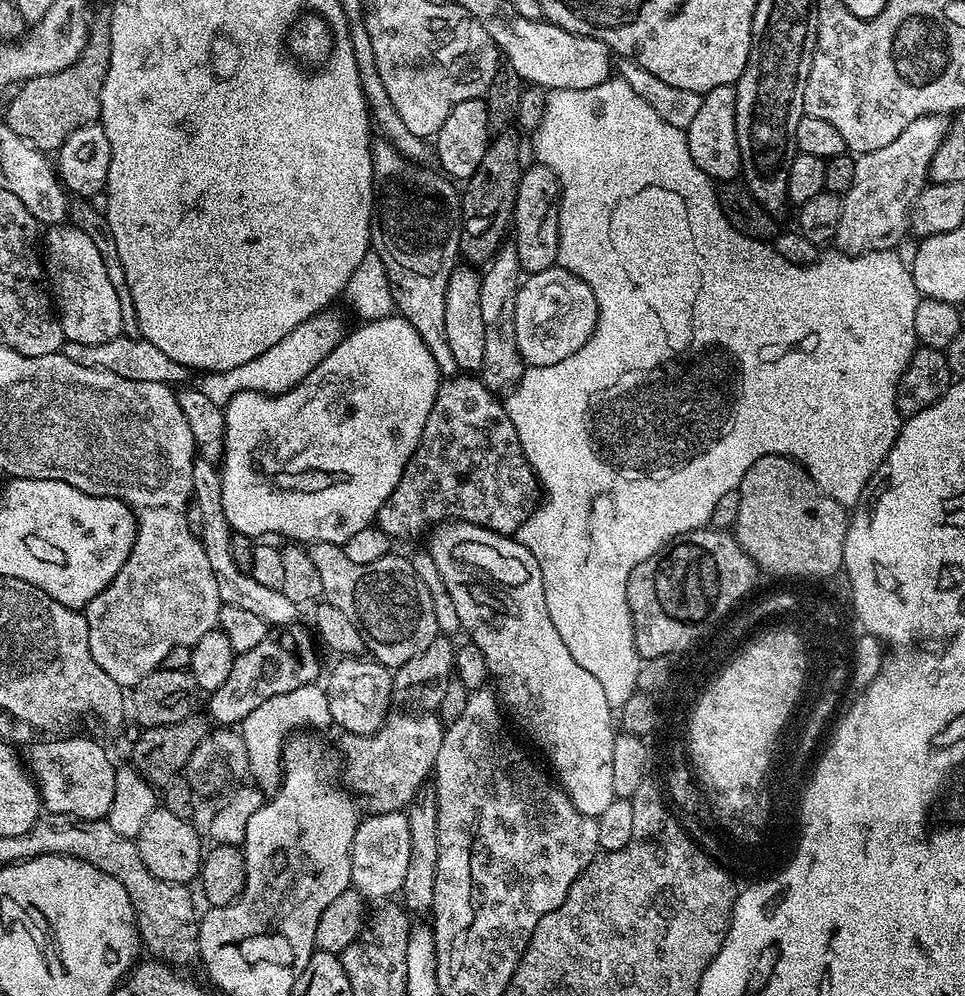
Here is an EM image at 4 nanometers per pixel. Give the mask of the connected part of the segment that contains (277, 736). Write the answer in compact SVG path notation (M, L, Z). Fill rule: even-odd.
M319 683L307 684L292 690L290 694L282 694L262 702L240 725L249 760L249 775L251 779L255 779L255 785L265 795L275 793L283 780L283 750L289 734L296 730L294 728L306 725L312 728L330 728L333 725L328 693Z

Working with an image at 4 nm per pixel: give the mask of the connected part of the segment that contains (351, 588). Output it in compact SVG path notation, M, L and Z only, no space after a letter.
M322 542L307 545L310 558L322 577L323 599L338 606L364 635L367 651L377 664L395 670L410 662L414 654L422 654L434 638L441 635L438 618L434 618L434 602L426 582L418 578L407 555L390 554L378 562L350 562L339 544Z

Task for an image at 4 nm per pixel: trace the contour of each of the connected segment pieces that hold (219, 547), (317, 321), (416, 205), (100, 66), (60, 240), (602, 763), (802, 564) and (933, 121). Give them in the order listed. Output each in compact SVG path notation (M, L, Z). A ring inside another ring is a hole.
M197 458L192 467L192 489L194 491L194 502L202 509L203 515L203 532L199 540L205 548L207 561L210 562L215 581L218 582L218 594L220 595L221 604L239 606L242 610L249 611L250 614L258 614L258 618L262 618L269 626L276 626L276 624L284 624L280 626L291 625L295 621L292 619L295 618L296 612L298 612L298 605L290 602L290 598L286 598L286 594L282 594L279 588L261 586L259 582L254 582L251 572L243 572L238 570L238 566L234 566L234 554L232 553L232 537L234 533L232 527L226 522L226 514L222 510L222 486L220 485L219 467L206 459Z
M325 310L306 318L302 326L290 330L278 346L270 346L266 354L258 354L258 358L252 359L251 362L245 362L242 366L234 366L234 370L225 372L208 372L201 375L198 380L198 387L206 398L211 398L213 402L218 402L221 406L233 400L240 392L265 392L268 396L277 396L302 382L322 358L335 350L342 343L346 335L344 320L336 313L336 310Z
M384 138L372 145L372 165L376 194L371 251L382 258L395 311L418 330L418 338L426 342L441 377L451 378L458 369L446 342L446 286L460 256L461 197L457 185L443 174L423 172Z
M93 19L88 41L74 66L66 70L25 80L11 93L6 122L14 134L26 138L40 152L55 153L78 130L100 119L102 86L106 82L106 72L110 70L110 26L108 20Z
M65 222L47 229L46 280L54 293L54 304L58 309L65 341L82 342L82 346L98 346L123 333L121 307L106 274L105 263L93 239L81 228Z
M444 522L431 529L427 540L426 550L434 558L434 566L438 566L438 574L442 574L446 590L450 590L463 635L468 635L465 637L478 646L486 658L488 674L494 681L494 691L503 711L509 717L512 715L517 726L544 751L545 758L555 766L557 781L573 806L584 816L600 816L616 799L612 780L614 708L606 702L606 694L598 678L574 662L574 654L566 650L566 642L562 642L554 622L550 622L538 558L534 558L534 554L530 554L530 550L511 535L477 524Z
M787 456L758 458L742 478L738 502L738 518L734 535L757 569L770 572L773 577L785 573L826 573L841 566L841 551L846 542L849 513L841 505L821 494L808 477L808 473Z
M943 115L923 116L906 126L906 130L902 130L894 142L882 146L882 150L870 150L855 157L854 182L850 190L843 193L842 218L838 222L834 241L839 251L850 256L861 256L863 252L886 252L897 247L896 243L903 238L904 232L906 236L909 231L912 203L929 183L928 167L949 127L949 121Z

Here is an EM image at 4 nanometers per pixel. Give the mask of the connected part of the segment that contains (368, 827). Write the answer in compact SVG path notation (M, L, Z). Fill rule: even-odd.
M377 812L363 817L352 843L352 882L369 901L384 902L401 891L406 878L406 866L410 866L410 822L404 812Z

